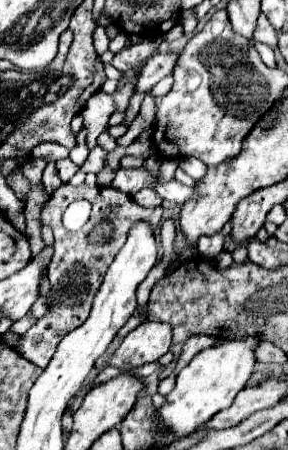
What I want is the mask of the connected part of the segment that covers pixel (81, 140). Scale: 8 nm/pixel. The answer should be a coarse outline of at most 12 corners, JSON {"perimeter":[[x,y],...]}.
{"perimeter":[[86,127],[76,135],[70,159],[80,167],[88,157]]}

